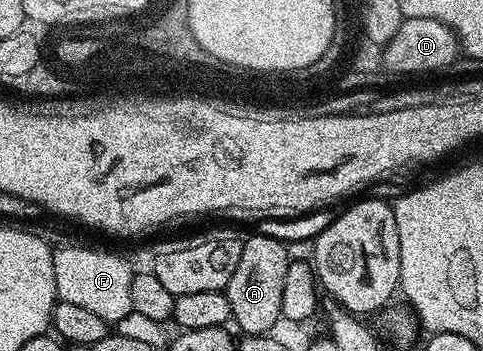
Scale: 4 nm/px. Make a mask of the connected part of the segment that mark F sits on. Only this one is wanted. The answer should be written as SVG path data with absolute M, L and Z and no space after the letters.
M56 247L52 252L54 257L54 281L56 282L57 296L70 305L79 305L89 313L102 317L110 325L123 321L127 315L133 314L130 301L130 285L132 284L132 271L127 265L123 254L115 255L112 251L95 251L92 247Z

